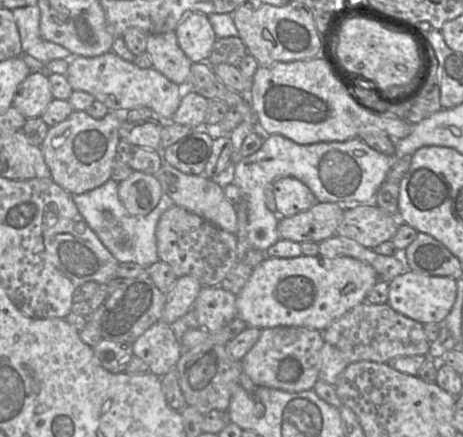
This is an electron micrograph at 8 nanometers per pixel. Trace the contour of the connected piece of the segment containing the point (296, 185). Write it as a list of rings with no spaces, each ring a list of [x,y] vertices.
[[[283,177],[272,183],[276,201],[276,214],[291,217],[311,208],[316,202],[312,191],[294,177]]]

